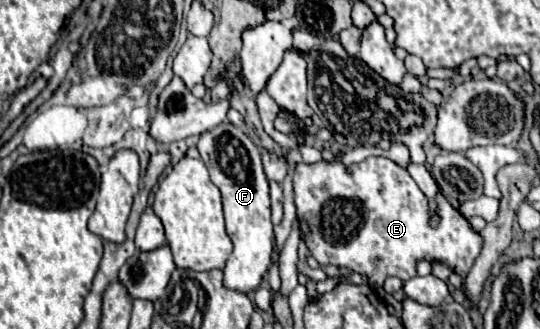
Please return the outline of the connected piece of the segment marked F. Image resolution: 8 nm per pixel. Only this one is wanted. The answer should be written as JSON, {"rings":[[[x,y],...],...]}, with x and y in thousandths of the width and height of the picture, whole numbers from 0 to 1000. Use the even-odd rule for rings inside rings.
{"rings":[[[415,368],[400,392],[370,410],[367,459],[389,520],[389,550],[411,587],[419,708],[433,739],[433,763],[415,812],[415,872],[452,897],[474,884],[489,830],[504,805],[507,702],[500,672],[500,587],[496,544],[485,514],[485,483],[474,441],[452,410],[448,392]]]}

